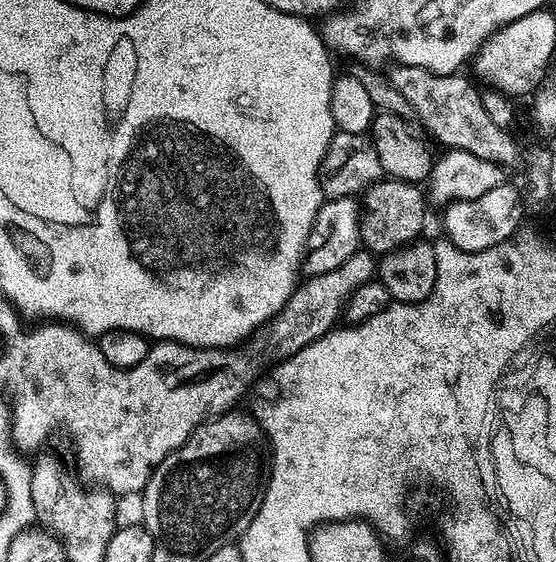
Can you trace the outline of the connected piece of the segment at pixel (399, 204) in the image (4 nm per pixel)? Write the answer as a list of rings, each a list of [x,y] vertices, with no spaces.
[[[381,178],[369,185],[363,193],[360,210],[361,245],[373,254],[383,254],[413,243],[424,228],[424,204],[425,193],[405,180]]]

